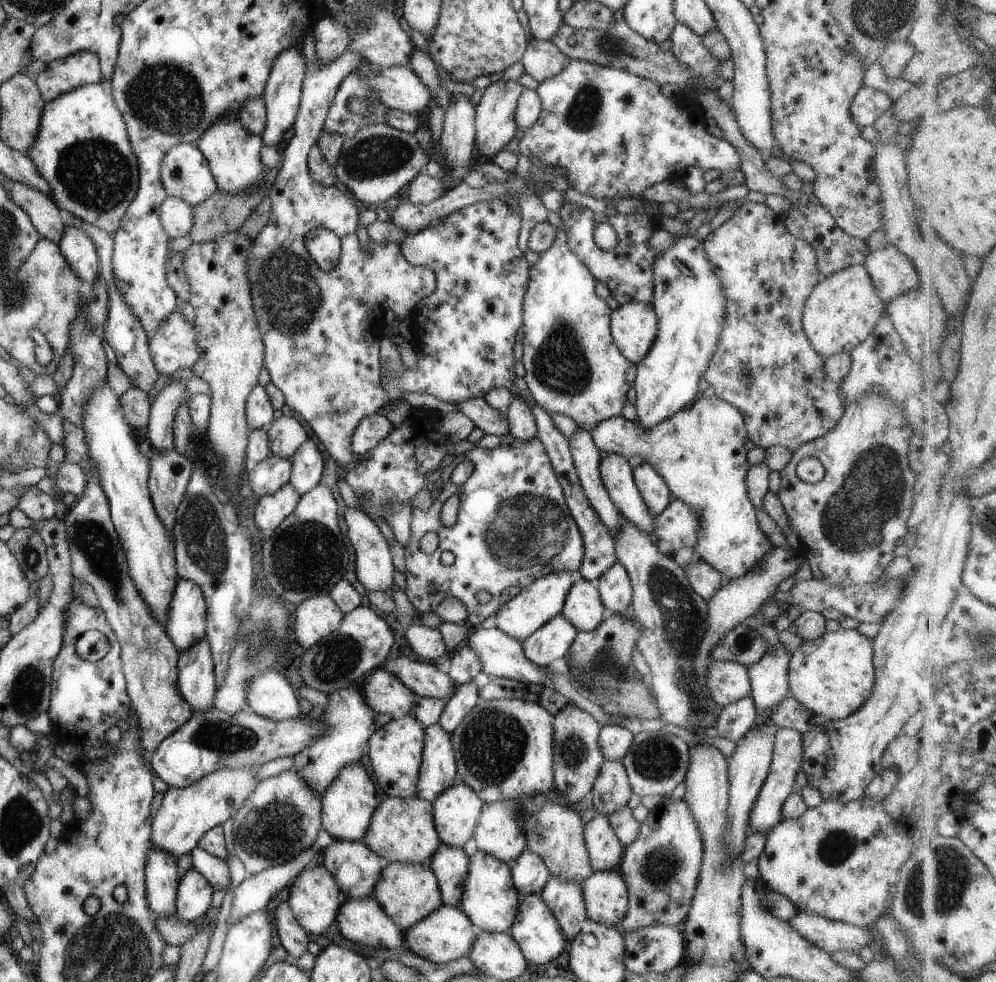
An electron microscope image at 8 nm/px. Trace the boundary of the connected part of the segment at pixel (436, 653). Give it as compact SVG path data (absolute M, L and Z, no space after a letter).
M412 624L405 630L404 636L414 651L420 658L434 662L446 653L446 642L440 630L425 627L422 624Z

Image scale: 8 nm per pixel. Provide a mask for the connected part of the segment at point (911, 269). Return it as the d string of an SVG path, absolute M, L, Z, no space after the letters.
M893 245L874 250L864 260L864 266L873 281L880 300L885 305L898 294L921 288L916 268L911 259Z

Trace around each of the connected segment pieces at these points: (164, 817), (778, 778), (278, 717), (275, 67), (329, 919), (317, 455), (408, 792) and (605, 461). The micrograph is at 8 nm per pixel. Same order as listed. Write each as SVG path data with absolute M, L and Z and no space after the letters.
M259 766L252 768L222 768L184 789L170 787L164 794L162 806L151 822L151 848L168 852L174 858L190 854L198 847L200 838L210 828L223 824L232 817L244 800L258 786Z
M780 728L776 732L773 760L769 767L768 778L756 798L756 804L752 806L750 810L750 816L748 816L748 829L749 834L756 831L764 832L768 835L768 832L783 820L781 816L782 806L788 799L788 796L792 794L792 788L796 781L796 776L800 770L802 770L802 762L804 761L804 742L802 742L802 734L796 732L796 730Z
M268 668L248 682L249 710L272 721L296 720L302 714L299 696L288 680Z
M286 48L278 54L272 64L272 70L266 82L263 93L265 102L267 126L261 135L266 147L276 147L284 139L284 134L294 124L301 102L302 84L306 73L306 66L302 54L297 48Z
M317 865L313 870L306 867L306 870L302 870L300 876L292 882L292 886L289 889L288 906L290 906L300 926L314 935L326 932L332 922L337 920L340 906L349 898L344 892L340 891L336 880L323 865Z
M308 438L308 440L306 440L306 442L296 450L296 453L290 460L293 468L289 484L294 486L294 490L296 490L300 496L304 496L304 494L307 494L312 490L316 484L320 483L324 468L322 454L320 453L318 446L314 443L314 440L310 440L310 438Z
M412 714L397 715L376 729L370 738L366 754L370 758L376 782L380 785L379 792L383 792L387 797L414 797L423 760L424 738L425 727L416 718L412 718Z
M618 454L604 455L600 460L600 475L602 482L608 490L608 495L622 517L626 518L632 526L646 532L652 540L656 516L650 514L642 494L634 481L633 469L629 460Z

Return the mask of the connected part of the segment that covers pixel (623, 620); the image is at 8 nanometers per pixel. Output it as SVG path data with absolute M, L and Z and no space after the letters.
M607 614L600 626L596 626L590 632L580 632L572 642L567 656L570 656L568 664L576 674L584 672L590 678L596 678L600 682L600 688L596 688L589 697L602 708L606 714L616 716L620 720L638 718L641 720L658 719L660 710L656 706L656 698L650 694L650 687L644 684L644 679L633 667L633 650L640 638L639 624L631 621L624 614Z

